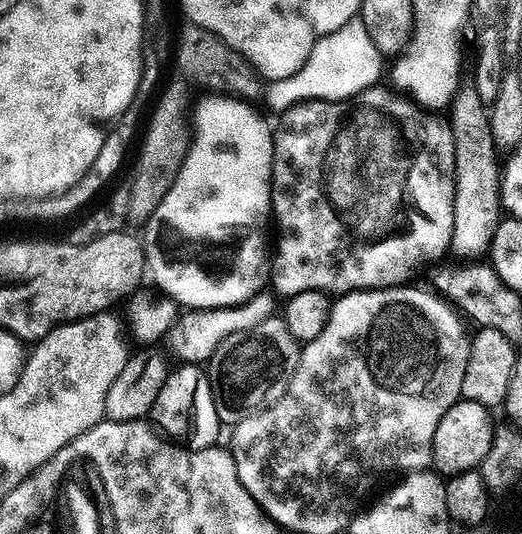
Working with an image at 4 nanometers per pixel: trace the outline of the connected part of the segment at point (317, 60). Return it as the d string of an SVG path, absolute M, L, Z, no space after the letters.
M351 21L336 29L336 33L320 37L302 68L292 77L273 80L264 99L282 112L297 108L307 101L325 101L330 105L338 105L343 102L341 99L350 99L353 95L368 90L381 73L383 76L382 63L384 57L378 52L376 45L372 45L368 29L364 29L360 21Z

